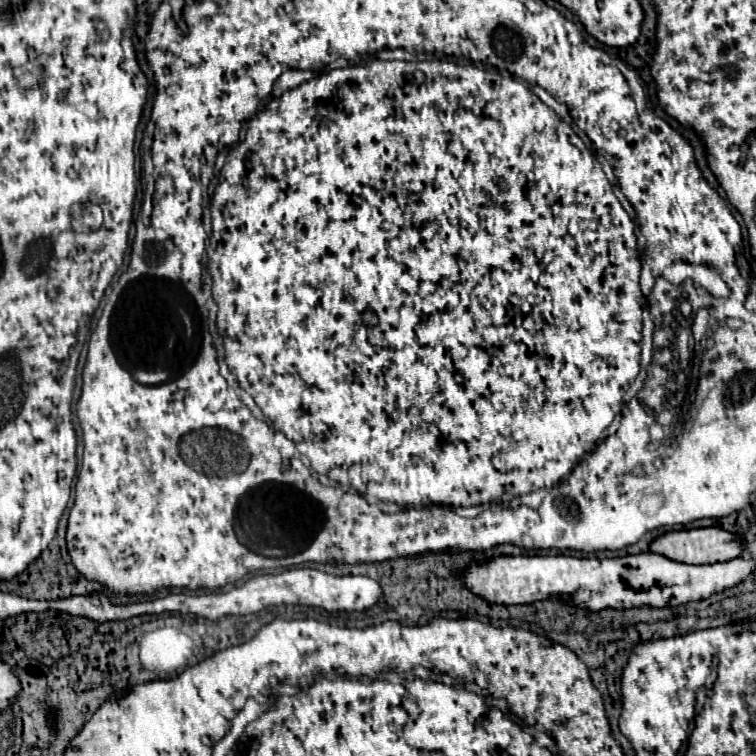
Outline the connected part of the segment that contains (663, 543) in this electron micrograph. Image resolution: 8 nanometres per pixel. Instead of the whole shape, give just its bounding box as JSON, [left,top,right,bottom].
[650,527,744,565]

